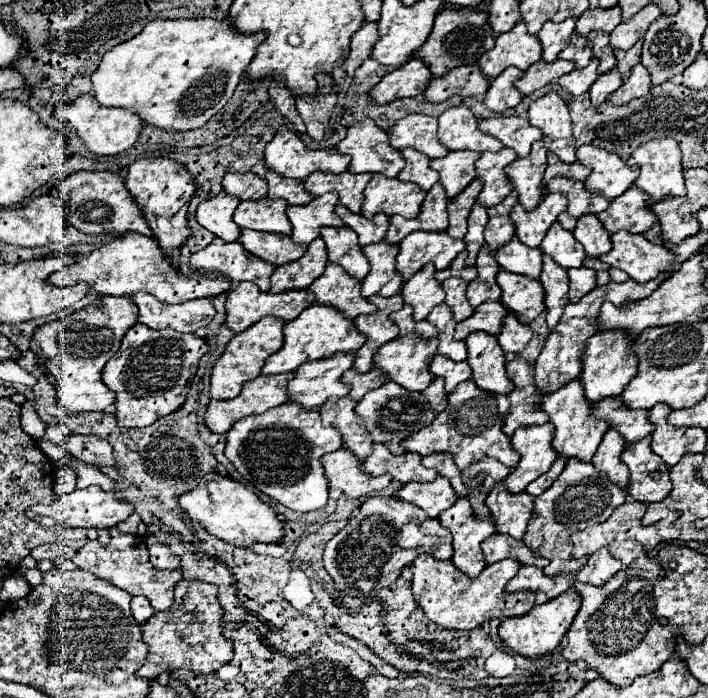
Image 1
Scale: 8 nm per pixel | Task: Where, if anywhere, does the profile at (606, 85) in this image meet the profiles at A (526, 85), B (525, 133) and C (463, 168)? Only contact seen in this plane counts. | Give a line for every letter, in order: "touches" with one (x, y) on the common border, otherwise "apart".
A: apart
B: apart
C: apart

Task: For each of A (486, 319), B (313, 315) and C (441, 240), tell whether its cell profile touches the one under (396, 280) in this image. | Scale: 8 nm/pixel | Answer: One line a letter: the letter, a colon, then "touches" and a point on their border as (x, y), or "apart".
A: apart
B: apart
C: touches (396, 264)

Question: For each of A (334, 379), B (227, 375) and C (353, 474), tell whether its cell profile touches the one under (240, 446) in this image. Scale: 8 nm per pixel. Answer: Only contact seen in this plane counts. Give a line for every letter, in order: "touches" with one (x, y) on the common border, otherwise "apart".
A: touches (302, 405)
B: apart
C: touches (323, 465)

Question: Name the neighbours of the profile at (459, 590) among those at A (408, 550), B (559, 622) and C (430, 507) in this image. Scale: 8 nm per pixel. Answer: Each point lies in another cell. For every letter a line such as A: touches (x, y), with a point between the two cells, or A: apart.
A: touches (431, 555)
B: touches (520, 615)
C: apart

